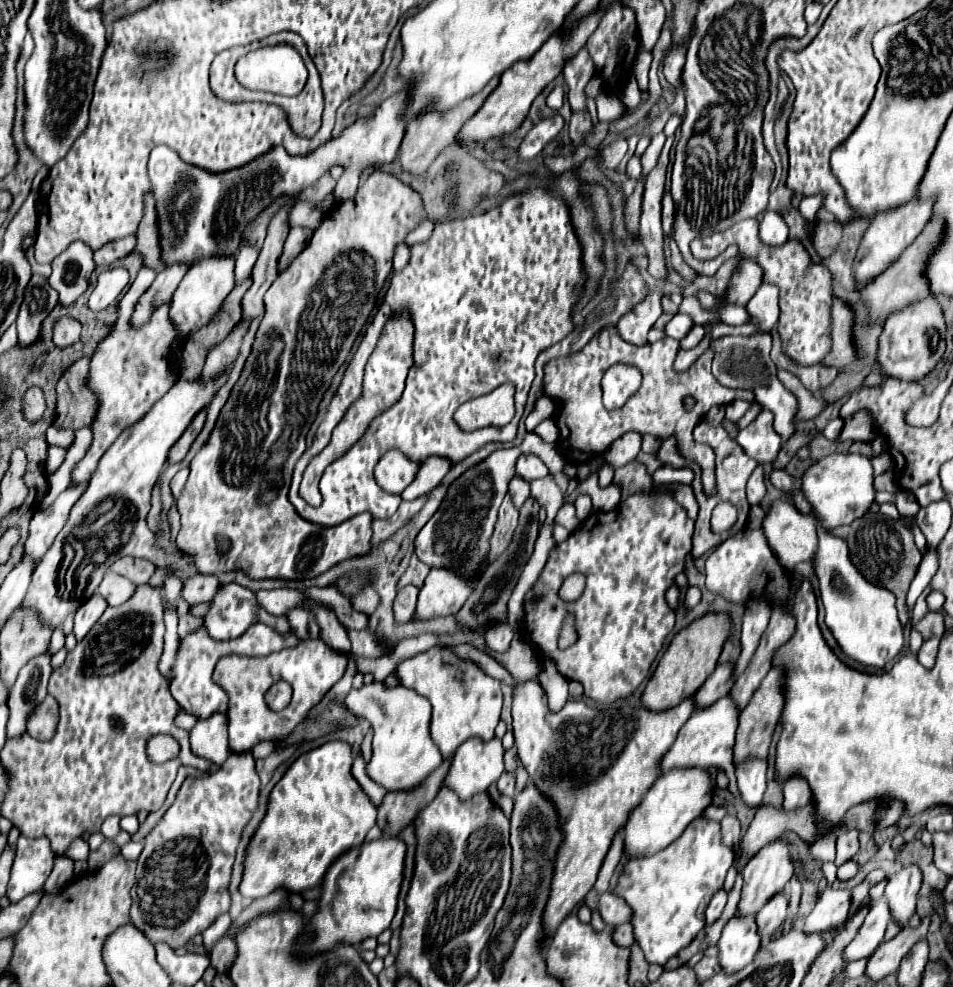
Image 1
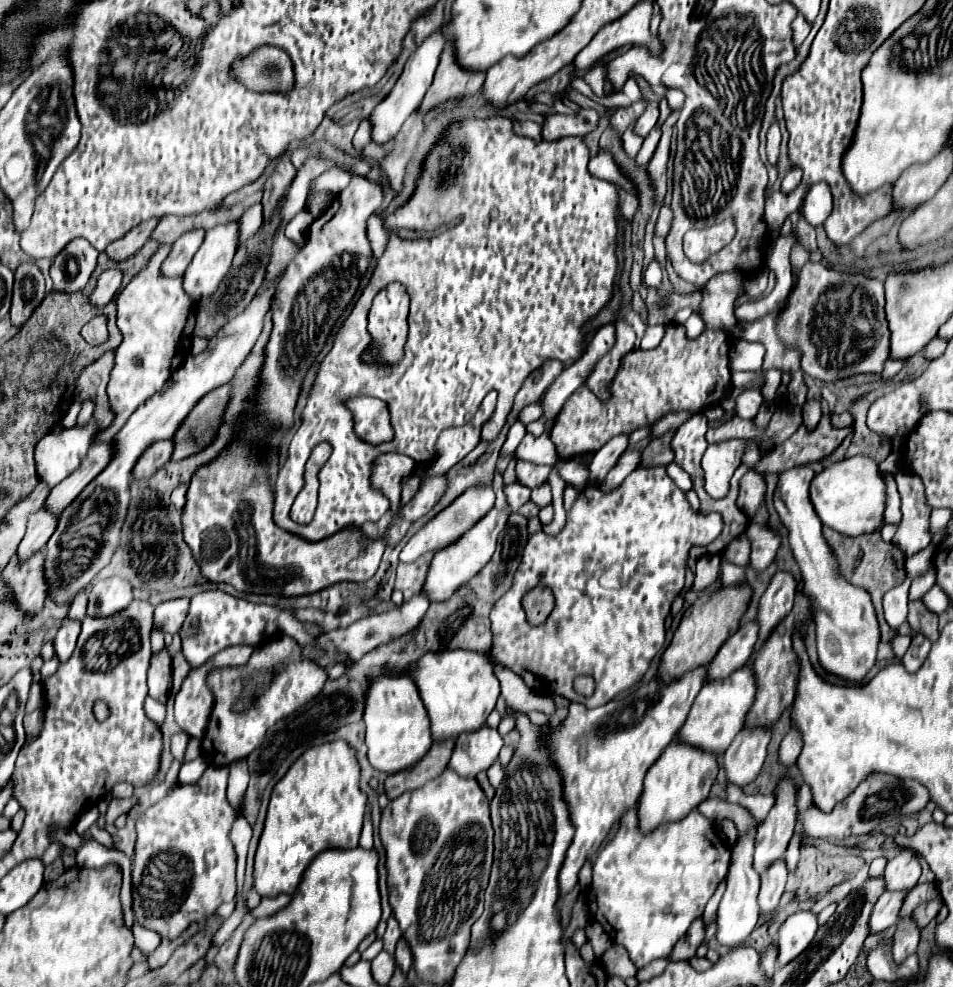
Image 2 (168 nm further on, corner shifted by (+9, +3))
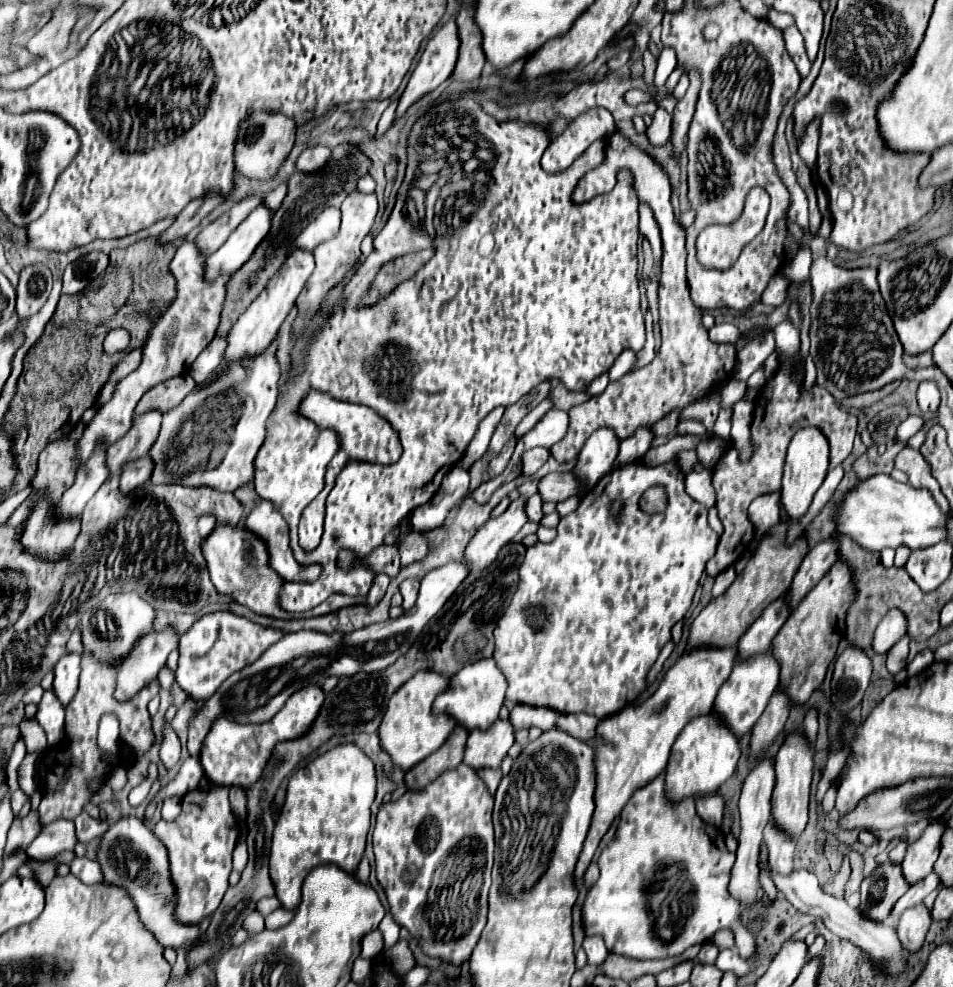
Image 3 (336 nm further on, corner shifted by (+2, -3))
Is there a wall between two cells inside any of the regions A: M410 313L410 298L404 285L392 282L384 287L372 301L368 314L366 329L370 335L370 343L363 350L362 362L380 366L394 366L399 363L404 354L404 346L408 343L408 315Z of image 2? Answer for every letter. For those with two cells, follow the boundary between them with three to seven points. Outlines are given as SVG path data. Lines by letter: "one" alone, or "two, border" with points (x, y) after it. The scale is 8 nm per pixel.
A: one

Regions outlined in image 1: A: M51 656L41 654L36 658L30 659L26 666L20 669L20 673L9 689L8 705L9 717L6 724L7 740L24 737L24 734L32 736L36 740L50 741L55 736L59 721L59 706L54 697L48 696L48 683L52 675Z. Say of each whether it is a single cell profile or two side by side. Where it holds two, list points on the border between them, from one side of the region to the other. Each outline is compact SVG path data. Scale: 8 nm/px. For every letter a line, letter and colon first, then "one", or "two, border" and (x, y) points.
A: two, border (47, 695), (28, 717), (26, 721), (27, 732)

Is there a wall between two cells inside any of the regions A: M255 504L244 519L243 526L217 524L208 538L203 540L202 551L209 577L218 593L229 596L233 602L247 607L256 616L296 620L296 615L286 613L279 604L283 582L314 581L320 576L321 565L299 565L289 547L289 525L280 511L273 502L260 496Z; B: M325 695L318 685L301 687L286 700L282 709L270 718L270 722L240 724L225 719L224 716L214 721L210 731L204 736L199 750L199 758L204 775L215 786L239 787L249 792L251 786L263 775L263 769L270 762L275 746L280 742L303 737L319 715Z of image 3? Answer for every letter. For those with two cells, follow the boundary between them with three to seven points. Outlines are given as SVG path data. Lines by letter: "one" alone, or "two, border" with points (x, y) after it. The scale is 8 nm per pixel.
A: two, border (243, 525), (265, 544), (265, 550), (268, 553), (268, 564), (283, 581)
B: one

